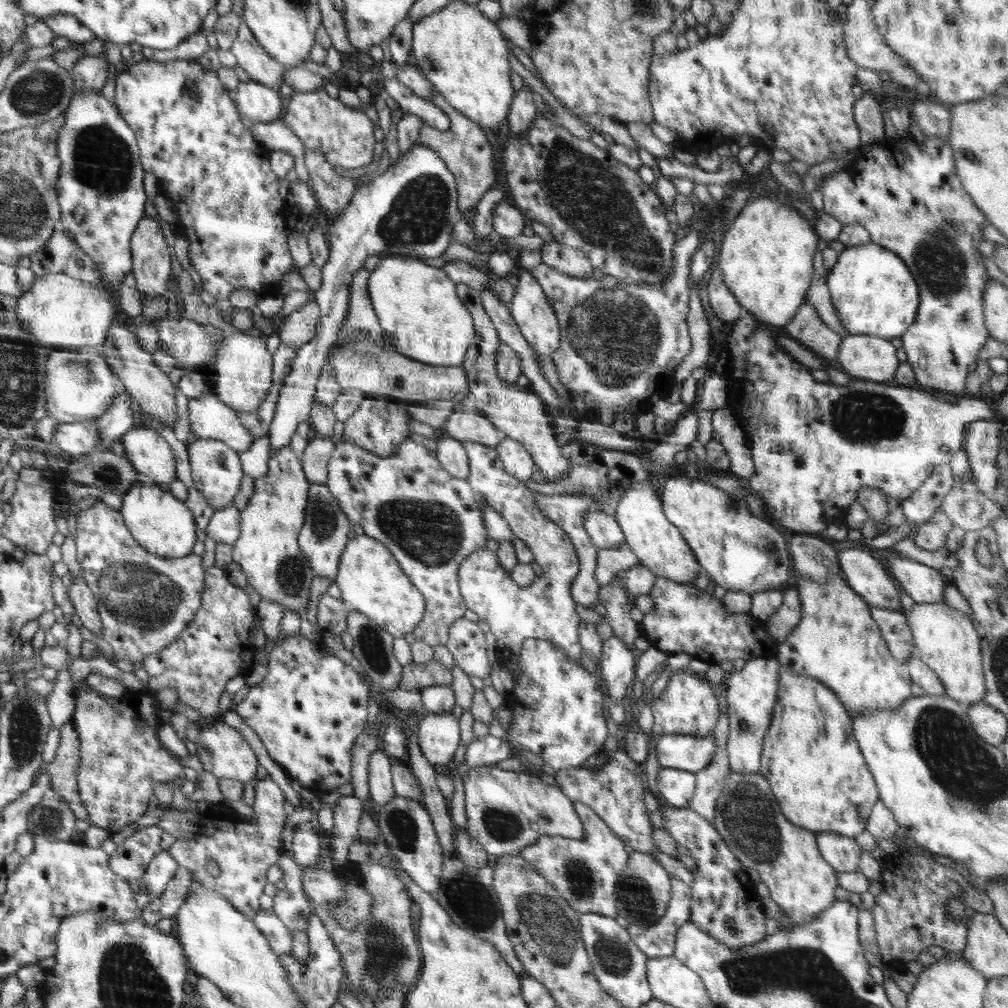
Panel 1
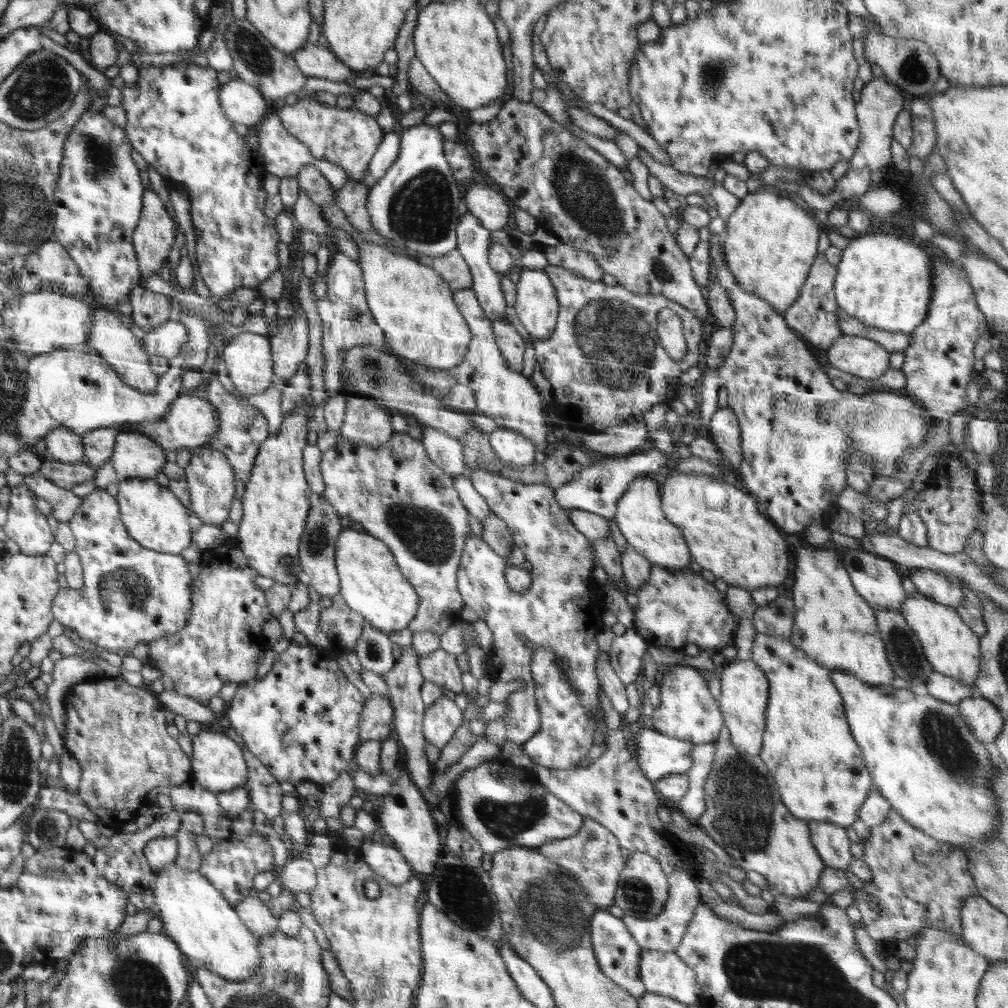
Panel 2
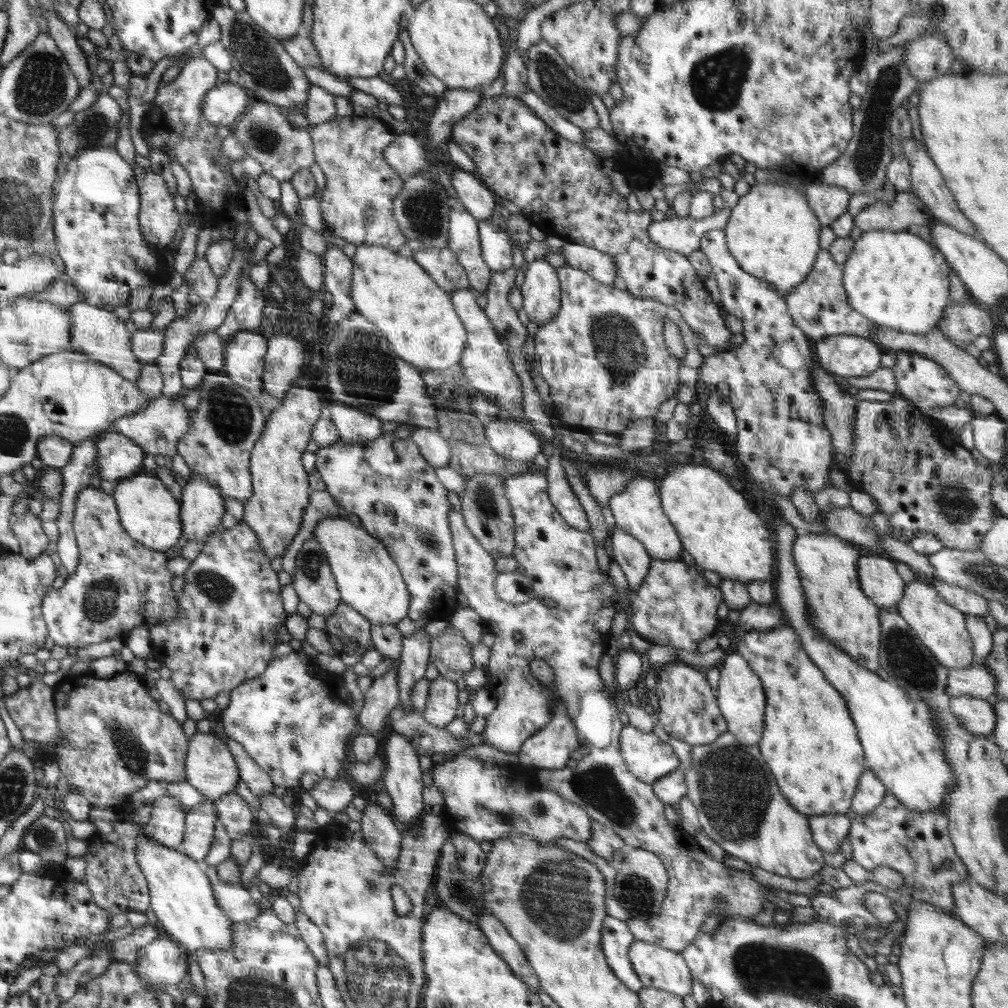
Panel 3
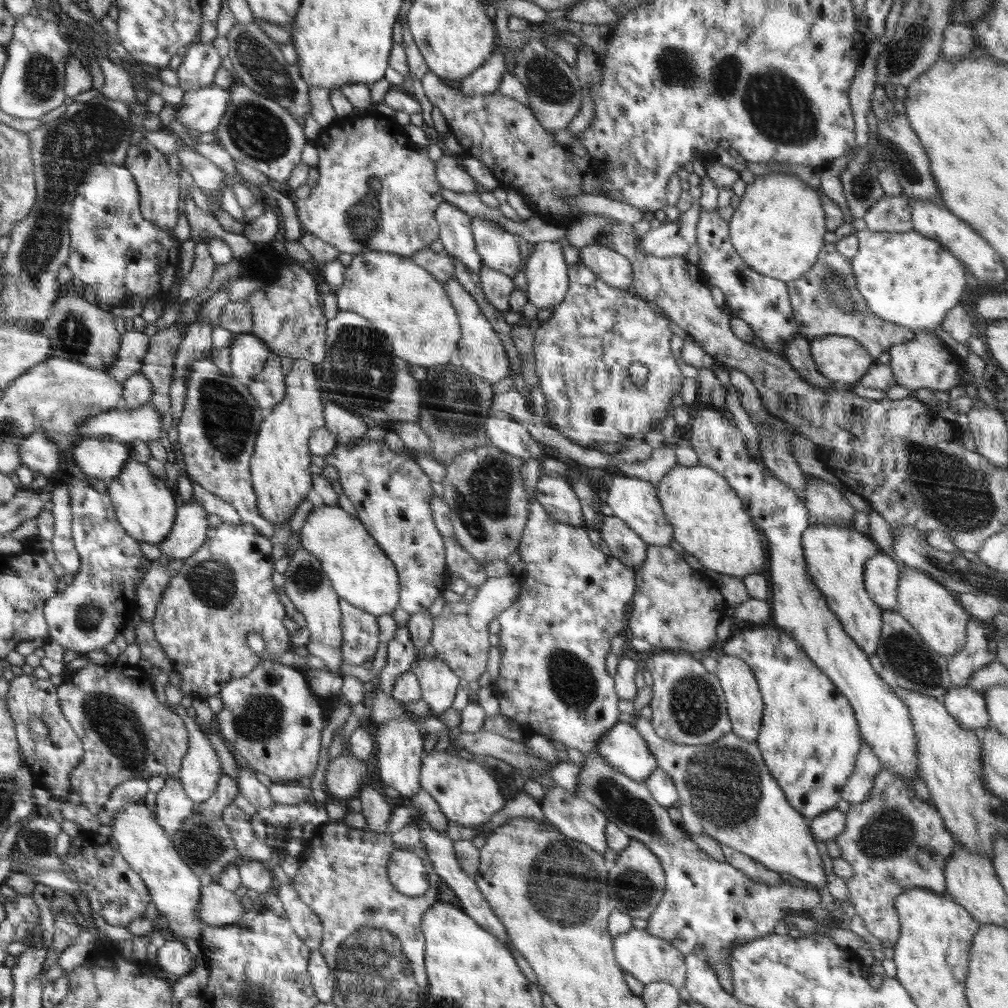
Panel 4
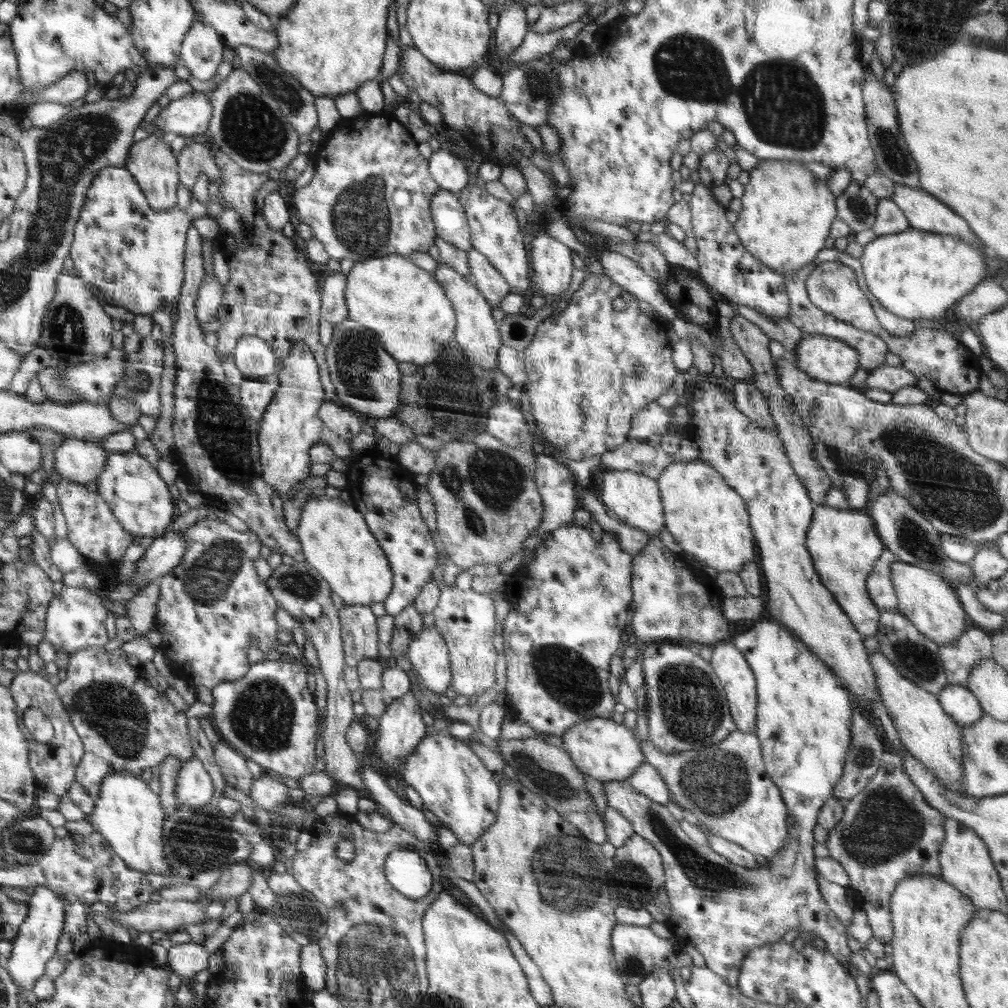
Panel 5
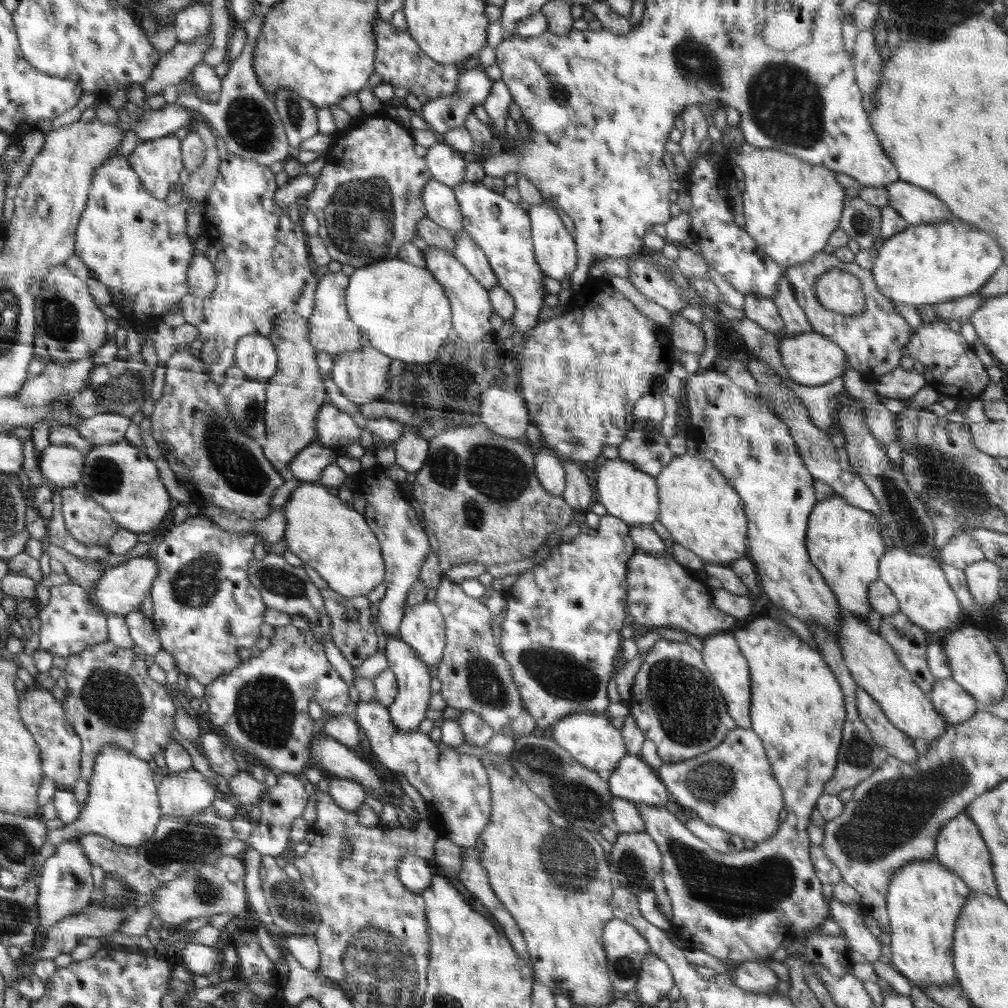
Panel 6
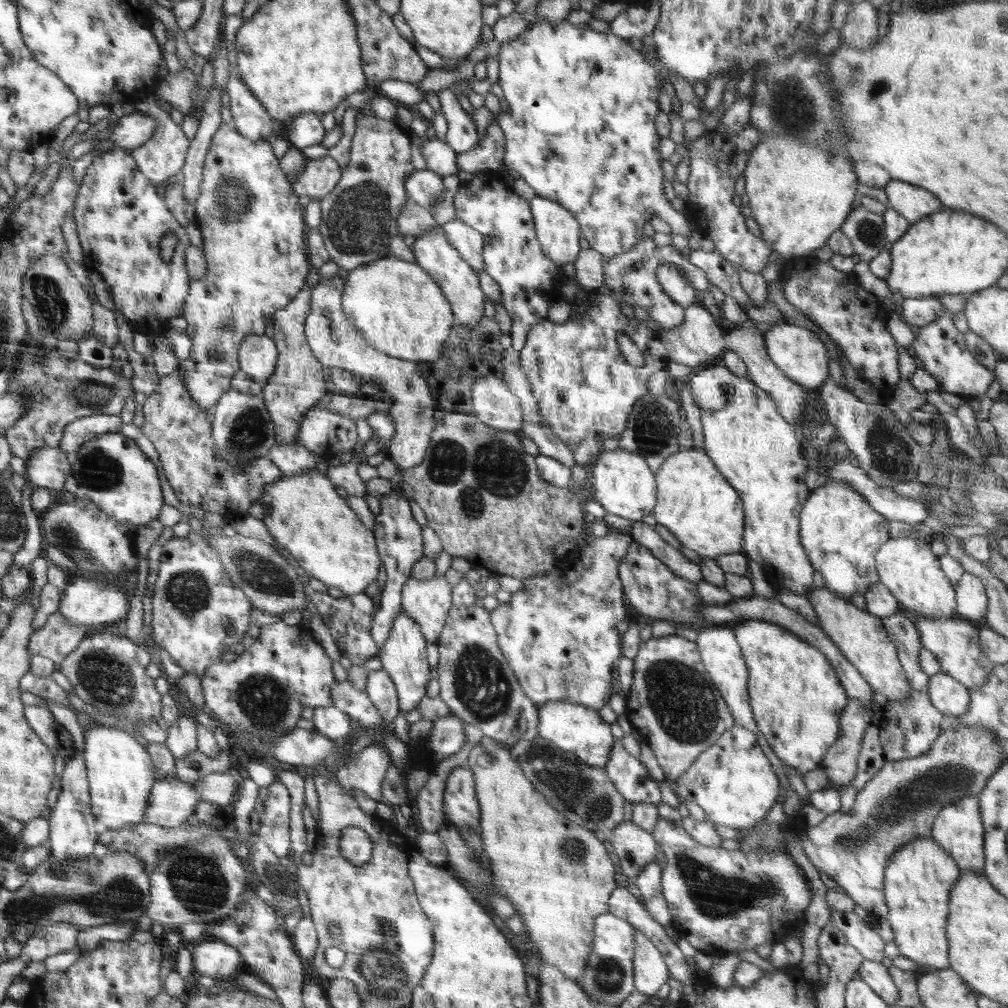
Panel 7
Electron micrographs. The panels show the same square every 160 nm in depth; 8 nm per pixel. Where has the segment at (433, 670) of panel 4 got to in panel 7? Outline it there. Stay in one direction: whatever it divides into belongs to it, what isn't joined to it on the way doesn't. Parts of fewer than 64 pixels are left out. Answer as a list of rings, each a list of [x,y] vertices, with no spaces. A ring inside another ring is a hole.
[[[434,576],[428,581],[416,581],[414,577],[404,583],[401,594],[401,608],[420,627],[426,644],[436,643],[448,618],[448,611],[453,606],[451,592],[453,586],[446,581],[446,576]]]

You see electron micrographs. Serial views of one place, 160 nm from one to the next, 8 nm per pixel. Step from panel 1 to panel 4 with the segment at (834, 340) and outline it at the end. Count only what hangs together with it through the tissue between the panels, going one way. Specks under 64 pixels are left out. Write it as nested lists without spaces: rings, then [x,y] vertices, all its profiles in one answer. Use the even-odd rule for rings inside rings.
[[[826,242],[821,248],[817,261],[812,268],[805,272],[798,280],[787,283],[789,289],[789,299],[793,310],[793,315],[800,335],[809,340],[825,337],[826,335],[840,335],[855,338],[868,351],[877,363],[877,357],[882,352],[894,346],[895,344],[906,344],[914,338],[915,331],[900,326],[899,324],[888,322],[867,308],[864,298],[860,296],[856,288],[856,278],[854,278],[852,267],[848,258],[844,258],[834,243]],[[829,274],[839,274],[843,280],[843,286],[850,293],[853,310],[857,313],[851,313],[841,309],[825,291],[825,278]]]

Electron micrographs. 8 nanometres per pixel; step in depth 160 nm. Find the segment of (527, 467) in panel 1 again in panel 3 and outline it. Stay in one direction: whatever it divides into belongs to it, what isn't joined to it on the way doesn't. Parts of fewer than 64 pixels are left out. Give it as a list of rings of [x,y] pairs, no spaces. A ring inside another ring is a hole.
[[[494,420],[486,424],[485,436],[494,453],[513,461],[533,461],[542,450],[538,436],[514,421]]]

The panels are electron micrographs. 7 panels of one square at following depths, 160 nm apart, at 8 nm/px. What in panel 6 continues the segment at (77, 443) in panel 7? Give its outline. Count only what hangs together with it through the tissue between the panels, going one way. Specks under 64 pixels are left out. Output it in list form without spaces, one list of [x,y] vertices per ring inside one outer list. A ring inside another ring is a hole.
[[[109,412],[84,418],[73,427],[81,437],[96,446],[123,441],[130,422],[131,418],[123,414]]]

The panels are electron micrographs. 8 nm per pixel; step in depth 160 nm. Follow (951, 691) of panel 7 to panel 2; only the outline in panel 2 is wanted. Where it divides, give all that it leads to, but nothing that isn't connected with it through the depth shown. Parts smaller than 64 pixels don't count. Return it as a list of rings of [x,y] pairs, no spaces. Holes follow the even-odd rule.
[[[976,695],[961,700],[957,706],[978,742],[993,742],[999,735],[1004,716],[989,700]]]

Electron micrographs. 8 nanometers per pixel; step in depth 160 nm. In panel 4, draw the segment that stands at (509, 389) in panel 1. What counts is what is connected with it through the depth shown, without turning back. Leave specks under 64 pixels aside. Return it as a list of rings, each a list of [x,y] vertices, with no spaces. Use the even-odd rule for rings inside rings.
[[[455,279],[447,280],[443,285],[446,294],[451,300],[452,306],[459,318],[461,337],[457,344],[457,362],[470,371],[490,383],[498,384],[509,375],[510,359],[502,346],[496,331],[490,326],[488,319],[481,313],[480,306],[473,296]]]

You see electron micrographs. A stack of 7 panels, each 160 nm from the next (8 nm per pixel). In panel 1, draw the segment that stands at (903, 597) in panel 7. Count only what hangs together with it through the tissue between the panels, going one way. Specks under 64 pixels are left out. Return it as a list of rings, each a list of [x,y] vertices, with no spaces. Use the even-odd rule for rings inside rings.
[[[915,603],[910,610],[902,609],[909,624],[918,658],[925,662],[940,678],[945,695],[958,701],[963,707],[983,702],[986,692],[980,637],[968,615],[949,607],[946,603]]]

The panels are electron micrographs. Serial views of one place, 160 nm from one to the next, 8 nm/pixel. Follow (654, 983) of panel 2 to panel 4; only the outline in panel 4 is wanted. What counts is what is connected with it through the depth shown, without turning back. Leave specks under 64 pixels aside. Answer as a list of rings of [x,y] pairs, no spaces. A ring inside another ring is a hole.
[[[632,927],[628,933],[618,936],[613,941],[613,954],[620,969],[645,986],[656,981],[662,981],[678,990],[685,987],[686,956],[682,955],[666,940],[646,933],[646,930],[636,930]]]

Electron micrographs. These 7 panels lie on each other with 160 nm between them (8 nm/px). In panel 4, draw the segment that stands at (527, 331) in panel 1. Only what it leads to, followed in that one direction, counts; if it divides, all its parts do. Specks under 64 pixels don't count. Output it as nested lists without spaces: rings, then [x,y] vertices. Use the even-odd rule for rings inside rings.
[[[538,242],[526,261],[527,302],[537,309],[555,308],[566,298],[568,265],[561,242]]]

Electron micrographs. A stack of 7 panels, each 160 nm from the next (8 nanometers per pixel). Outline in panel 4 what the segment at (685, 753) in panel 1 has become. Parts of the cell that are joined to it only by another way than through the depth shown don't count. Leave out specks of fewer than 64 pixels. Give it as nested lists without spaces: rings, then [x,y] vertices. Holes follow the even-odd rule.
[[[618,721],[599,740],[597,751],[607,765],[639,783],[658,768],[655,756],[633,723]]]

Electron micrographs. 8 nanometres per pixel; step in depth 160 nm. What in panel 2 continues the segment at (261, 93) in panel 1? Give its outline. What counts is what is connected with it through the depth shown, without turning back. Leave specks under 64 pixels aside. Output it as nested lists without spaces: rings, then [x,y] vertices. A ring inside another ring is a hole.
[[[238,78],[221,86],[221,107],[236,124],[255,126],[275,105],[264,99],[256,88]]]

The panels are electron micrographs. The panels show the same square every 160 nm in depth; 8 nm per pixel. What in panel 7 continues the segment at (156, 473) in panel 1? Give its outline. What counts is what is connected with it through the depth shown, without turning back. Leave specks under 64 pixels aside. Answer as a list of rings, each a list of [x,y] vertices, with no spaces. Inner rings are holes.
[[[58,447],[44,448],[37,450],[28,458],[25,464],[25,475],[22,476],[26,480],[26,484],[34,485],[34,488],[46,488],[50,490],[60,490],[66,482],[68,473],[71,472],[71,457],[67,457]]]

